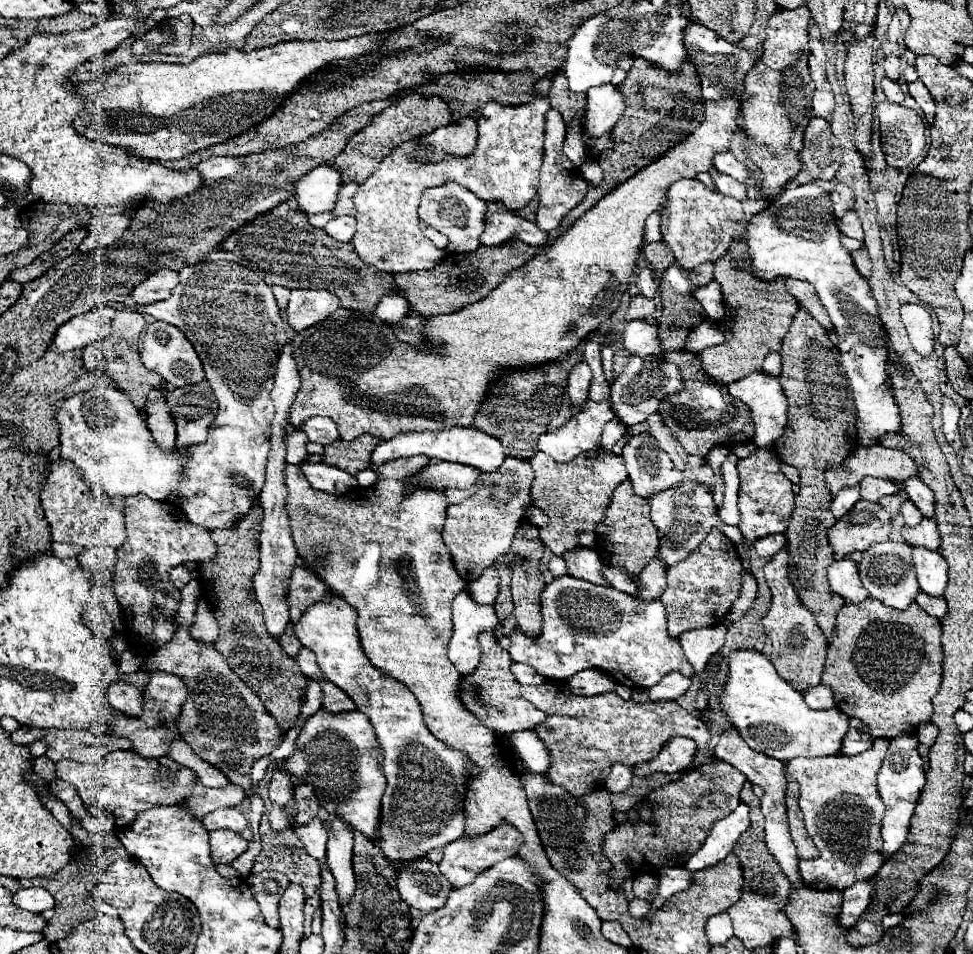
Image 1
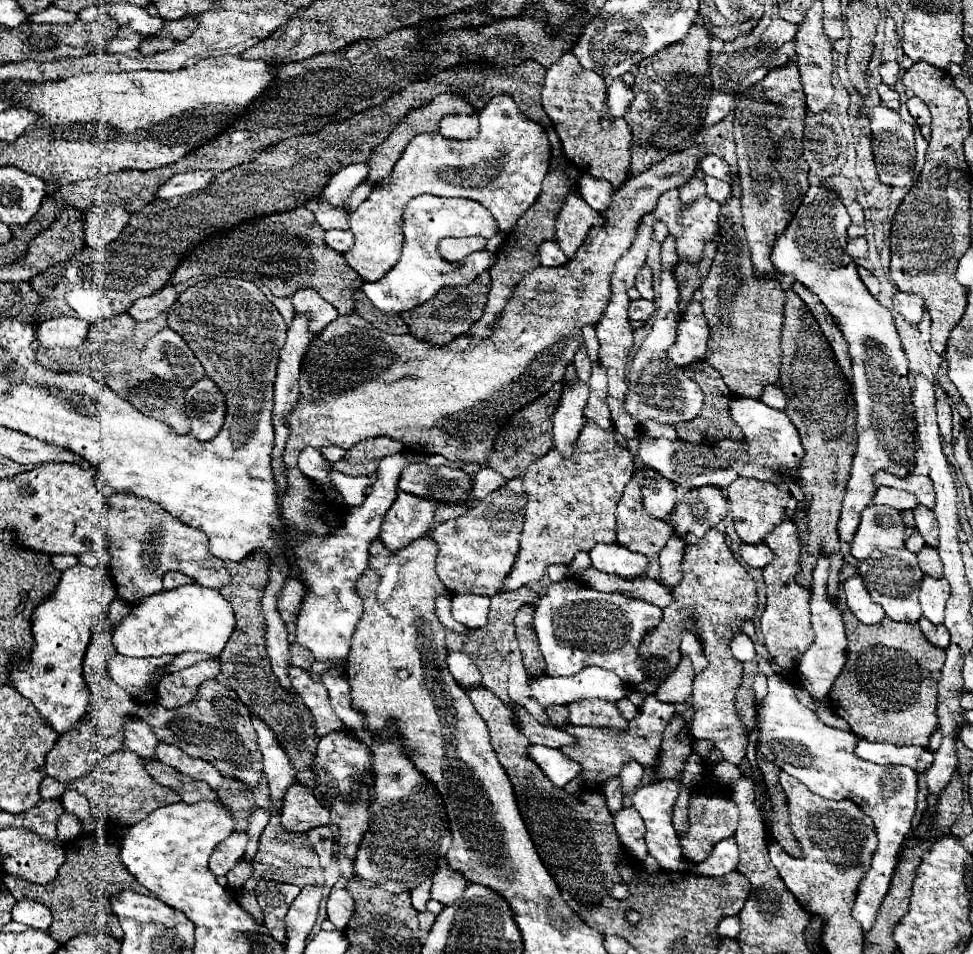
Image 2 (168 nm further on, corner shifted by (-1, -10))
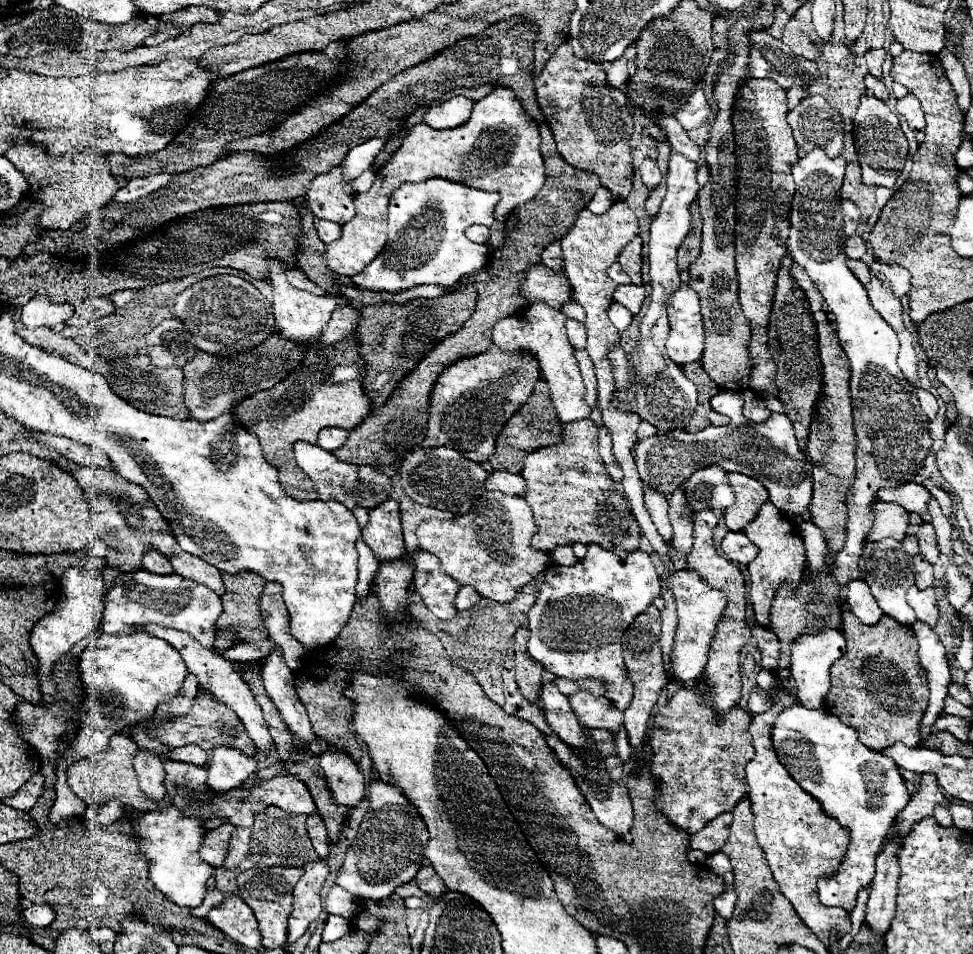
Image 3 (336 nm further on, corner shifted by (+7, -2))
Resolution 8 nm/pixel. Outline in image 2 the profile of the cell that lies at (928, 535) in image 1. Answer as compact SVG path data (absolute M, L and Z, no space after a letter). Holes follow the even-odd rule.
M924 545L916 557L918 557L920 569L926 575L932 575L932 577L940 577L942 575L942 561L940 561L940 555L938 555L936 547Z

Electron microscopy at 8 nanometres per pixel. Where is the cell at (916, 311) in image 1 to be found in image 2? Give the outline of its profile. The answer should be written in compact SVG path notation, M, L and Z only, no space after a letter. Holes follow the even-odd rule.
M896 291L896 293L894 293L894 307L896 307L896 311L898 311L910 325L918 325L918 323L922 321L924 305L922 305L922 301L920 301L918 295Z

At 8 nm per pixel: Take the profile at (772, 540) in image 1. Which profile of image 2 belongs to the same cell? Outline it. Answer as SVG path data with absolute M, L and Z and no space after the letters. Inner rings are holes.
M744 543L744 545L740 547L740 557L742 557L742 561L744 561L746 565L762 569L762 567L766 567L766 565L772 563L774 553L770 551L770 547L768 547L766 543L760 543L760 545L746 545L746 543Z

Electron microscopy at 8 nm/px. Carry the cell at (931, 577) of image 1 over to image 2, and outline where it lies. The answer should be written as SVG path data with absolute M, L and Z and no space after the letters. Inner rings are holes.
M926 575L920 585L920 605L924 617L928 617L932 623L942 623L944 621L944 605L950 595L950 585L944 577L934 579Z

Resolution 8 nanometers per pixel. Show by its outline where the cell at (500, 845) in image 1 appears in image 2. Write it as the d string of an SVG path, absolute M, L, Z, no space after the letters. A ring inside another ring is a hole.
M446 863L438 867L434 881L432 881L432 897L442 905L452 905L468 887L468 879L460 875L460 871L452 871Z

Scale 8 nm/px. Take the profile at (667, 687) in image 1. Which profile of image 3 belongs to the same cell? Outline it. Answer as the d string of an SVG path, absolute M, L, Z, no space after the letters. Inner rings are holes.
M680 569L672 573L668 583L678 607L678 631L672 653L672 675L680 683L692 683L704 673L704 667L708 663L710 641L716 633L716 625L726 609L728 599L724 591L718 591L716 587L704 583L704 579L694 569Z

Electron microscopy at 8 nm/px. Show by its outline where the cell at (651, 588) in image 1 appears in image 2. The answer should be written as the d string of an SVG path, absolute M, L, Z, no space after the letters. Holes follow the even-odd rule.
M672 535L672 539L668 539L666 547L660 551L660 577L658 583L664 587L674 587L680 581L680 559L684 557L684 549L686 545Z

